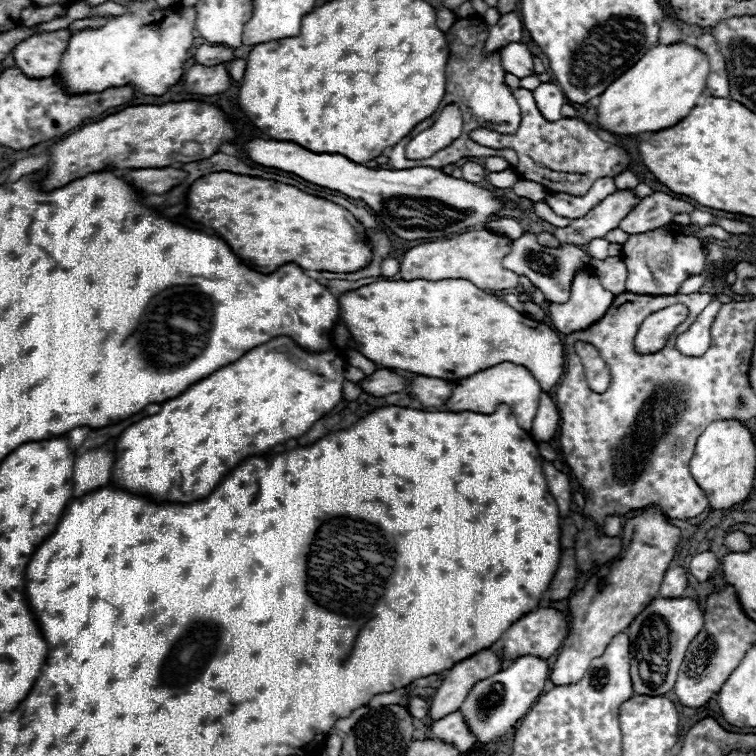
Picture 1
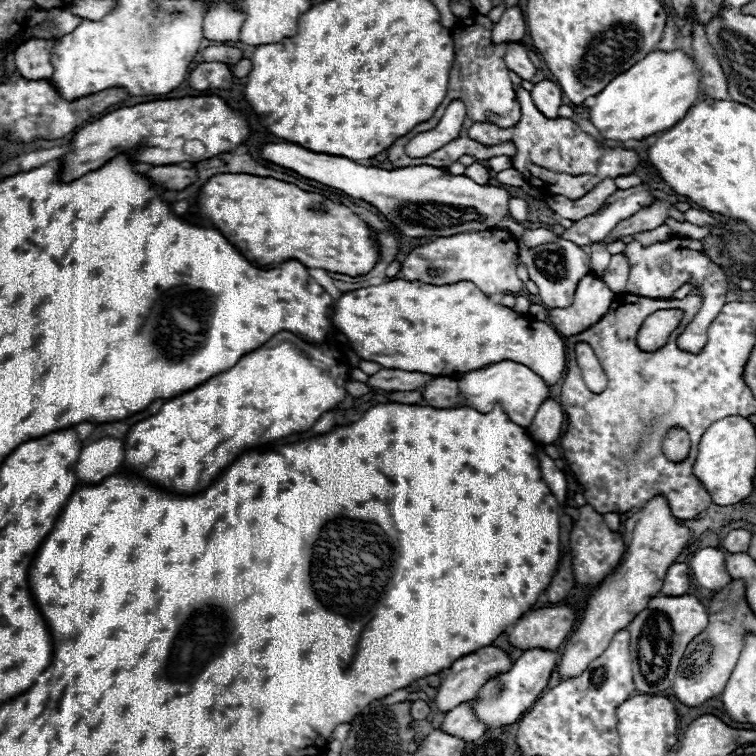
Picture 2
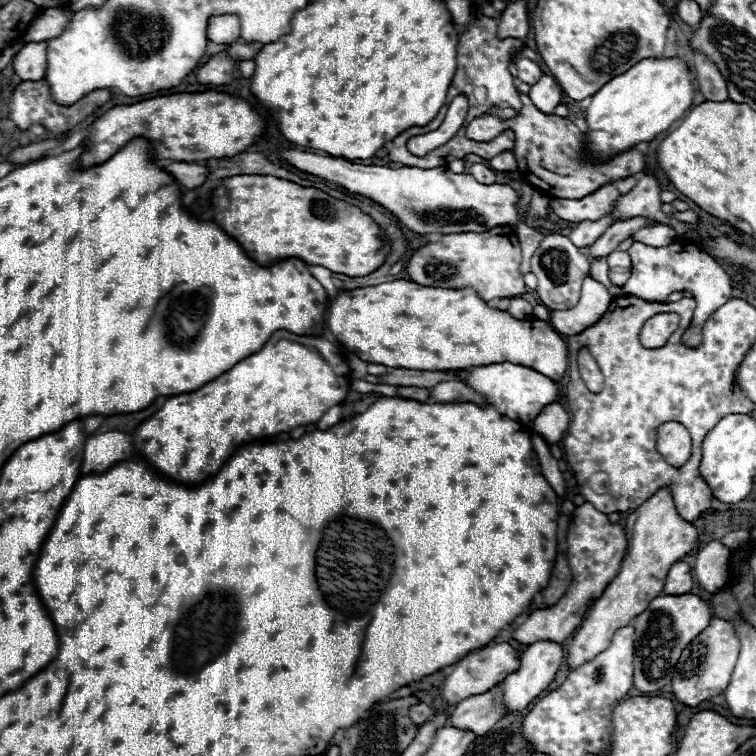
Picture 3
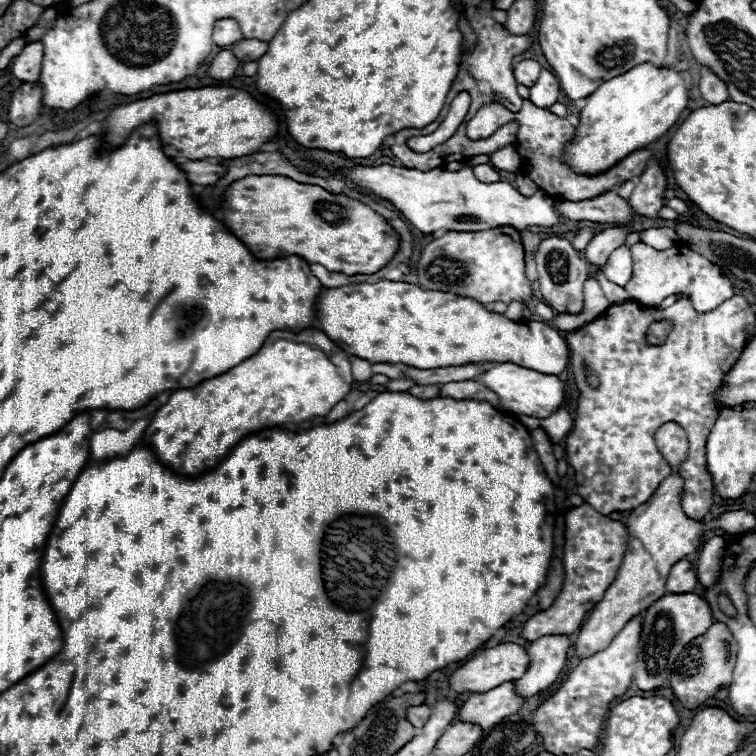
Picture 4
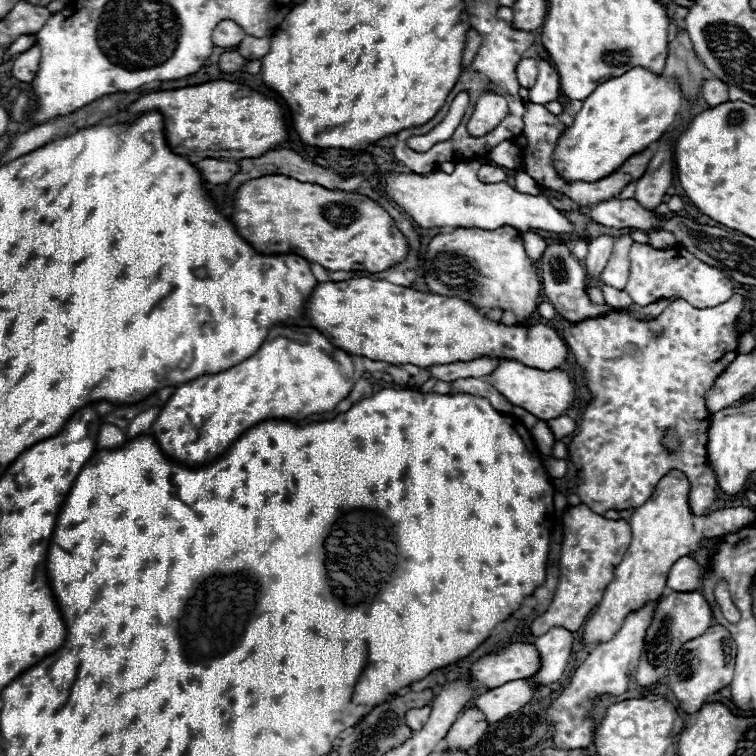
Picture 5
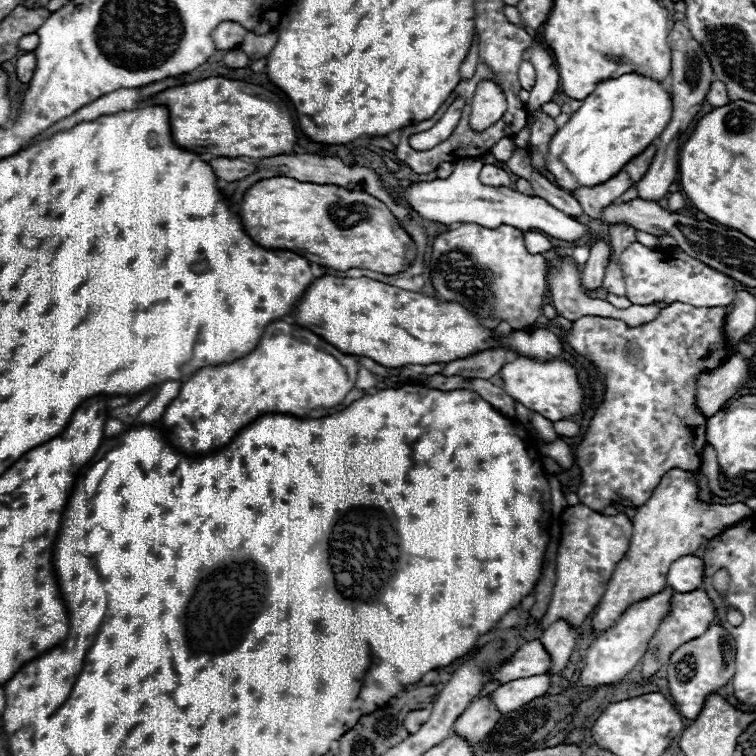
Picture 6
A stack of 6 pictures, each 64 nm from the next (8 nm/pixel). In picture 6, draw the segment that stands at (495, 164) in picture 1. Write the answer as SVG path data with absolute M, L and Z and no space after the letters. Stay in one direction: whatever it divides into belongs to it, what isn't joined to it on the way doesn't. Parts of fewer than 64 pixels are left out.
M502 138L498 144L494 144L494 146L492 146L490 154L492 154L498 162L504 162L504 164L506 164L506 162L512 158L514 150L516 150L516 146L514 146L512 138Z

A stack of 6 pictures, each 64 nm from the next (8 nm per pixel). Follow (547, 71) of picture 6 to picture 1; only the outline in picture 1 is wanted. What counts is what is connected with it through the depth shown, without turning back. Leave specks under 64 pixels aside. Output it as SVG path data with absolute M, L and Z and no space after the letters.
M542 82L534 92L534 100L536 100L536 106L538 110L542 112L542 116L550 122L554 120L560 120L562 114L560 114L560 108L564 104L564 94L558 86L554 84L548 84L548 82Z

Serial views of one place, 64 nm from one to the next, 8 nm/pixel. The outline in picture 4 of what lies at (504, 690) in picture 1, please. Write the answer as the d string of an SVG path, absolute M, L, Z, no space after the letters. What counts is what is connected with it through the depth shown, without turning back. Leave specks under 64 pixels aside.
M542 636L528 646L528 668L522 678L512 680L514 692L528 700L558 680L570 648L568 636Z

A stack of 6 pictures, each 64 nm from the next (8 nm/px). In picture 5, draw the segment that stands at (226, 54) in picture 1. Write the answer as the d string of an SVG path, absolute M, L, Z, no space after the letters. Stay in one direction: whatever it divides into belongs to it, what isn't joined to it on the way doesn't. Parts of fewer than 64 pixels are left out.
M246 36L238 46L236 46L236 52L246 58L248 62L250 60L260 60L262 56L266 56L270 50L270 38L254 38L254 36Z

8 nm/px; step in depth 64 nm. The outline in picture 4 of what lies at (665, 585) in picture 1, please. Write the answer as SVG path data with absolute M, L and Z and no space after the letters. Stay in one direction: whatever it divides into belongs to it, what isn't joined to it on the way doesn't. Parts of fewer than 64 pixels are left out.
M678 560L668 574L666 580L666 592L672 594L684 594L684 592L692 592L696 586L696 572L694 566L688 560Z

